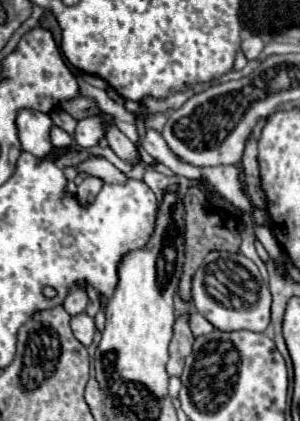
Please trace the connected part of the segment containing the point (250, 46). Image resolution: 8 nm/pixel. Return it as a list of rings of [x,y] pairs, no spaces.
[[[259,34],[251,35],[244,44],[241,44],[241,48],[248,60],[256,59],[264,49],[264,46]]]

